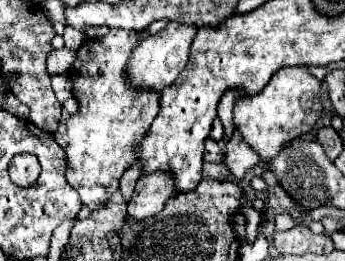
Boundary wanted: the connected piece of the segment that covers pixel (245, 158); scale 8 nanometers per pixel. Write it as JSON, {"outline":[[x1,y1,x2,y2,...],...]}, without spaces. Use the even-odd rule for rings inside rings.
{"outline":[[239,131,233,133,233,137,227,141,227,155,225,155,225,165,233,171,233,175,243,181,247,169,255,167,259,163,257,151,245,143,243,135]]}

